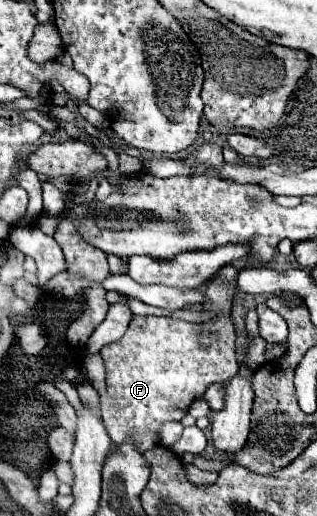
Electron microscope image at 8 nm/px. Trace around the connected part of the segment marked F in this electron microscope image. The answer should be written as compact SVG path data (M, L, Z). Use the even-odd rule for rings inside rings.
M224 265L218 271L218 277L214 283L210 283L204 289L204 301L202 301L202 311L214 313L214 319L202 321L202 323L190 323L182 319L172 319L172 317L134 317L130 321L128 331L124 333L122 339L104 345L100 349L100 355L106 365L106 397L102 399L102 421L104 427L110 435L110 439L118 445L126 439L126 435L134 435L138 449L146 451L148 447L154 447L158 443L158 429L164 421L180 421L186 413L188 407L194 399L202 397L204 391L212 383L228 381L232 375L238 371L238 361L234 357L234 325L230 319L230 309L232 309L232 299L236 295L234 289L234 279L238 277L238 269L234 265ZM202 333L214 335L218 339L210 339L208 345L202 343Z

